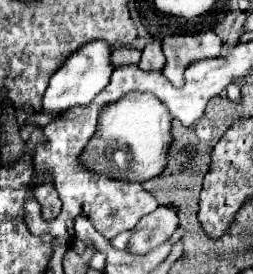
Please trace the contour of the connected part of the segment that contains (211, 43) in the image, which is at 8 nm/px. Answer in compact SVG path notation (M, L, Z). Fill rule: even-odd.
M206 30L200 34L172 34L162 40L162 50L166 56L164 76L174 84L182 86L182 72L186 64L200 58L216 58L220 56L222 40L214 30Z

